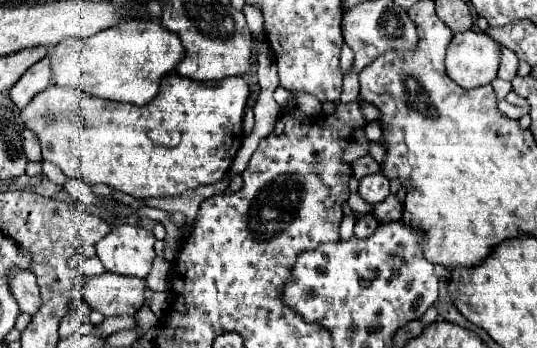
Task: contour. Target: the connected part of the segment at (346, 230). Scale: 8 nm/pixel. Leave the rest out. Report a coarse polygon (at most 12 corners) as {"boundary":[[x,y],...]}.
{"boundary":[[344,215],[340,221],[340,237],[354,235],[356,217]]}

